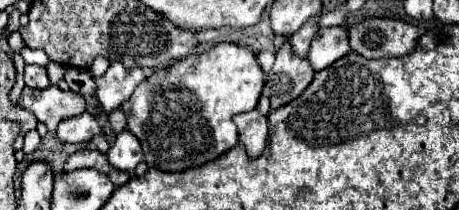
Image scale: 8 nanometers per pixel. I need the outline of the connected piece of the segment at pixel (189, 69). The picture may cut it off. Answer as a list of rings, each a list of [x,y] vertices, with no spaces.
[[[222,42],[208,52],[188,56],[168,70],[154,72],[144,84],[140,84],[134,96],[122,104],[128,116],[128,130],[140,140],[144,150],[144,162],[150,168],[164,172],[184,172],[194,166],[202,166],[210,160],[220,158],[224,152],[238,144],[238,128],[234,124],[234,114],[254,110],[264,86],[264,72],[260,70],[256,56],[250,48],[232,42]]]

